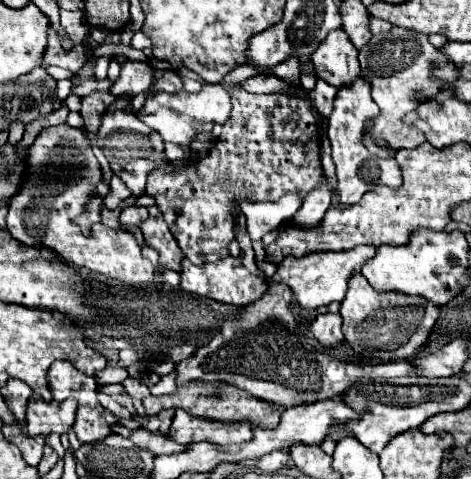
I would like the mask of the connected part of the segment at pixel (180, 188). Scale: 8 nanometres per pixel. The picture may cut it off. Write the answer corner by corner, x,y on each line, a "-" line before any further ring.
247,91
231,93
231,115
223,125
223,133
215,141
213,149
199,159
189,159
181,167
175,167
169,159
161,163
159,169
151,171
147,177
145,193
151,195
163,213
171,233
183,251
183,255
195,263
213,263
223,257
229,257
229,243
235,239
235,215
233,209
243,201
277,201
283,195
295,193
305,199
321,181
321,115
313,105
293,93
267,93
255,95

